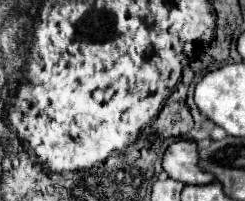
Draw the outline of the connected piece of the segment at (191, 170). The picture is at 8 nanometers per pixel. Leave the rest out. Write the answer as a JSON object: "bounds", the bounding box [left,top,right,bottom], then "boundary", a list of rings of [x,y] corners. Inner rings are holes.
{"bounds":[162,141,214,185],"boundary":[[[194,141],[172,143],[162,157],[162,169],[168,177],[186,185],[206,185],[214,181],[214,175],[198,167],[198,147]]]}

